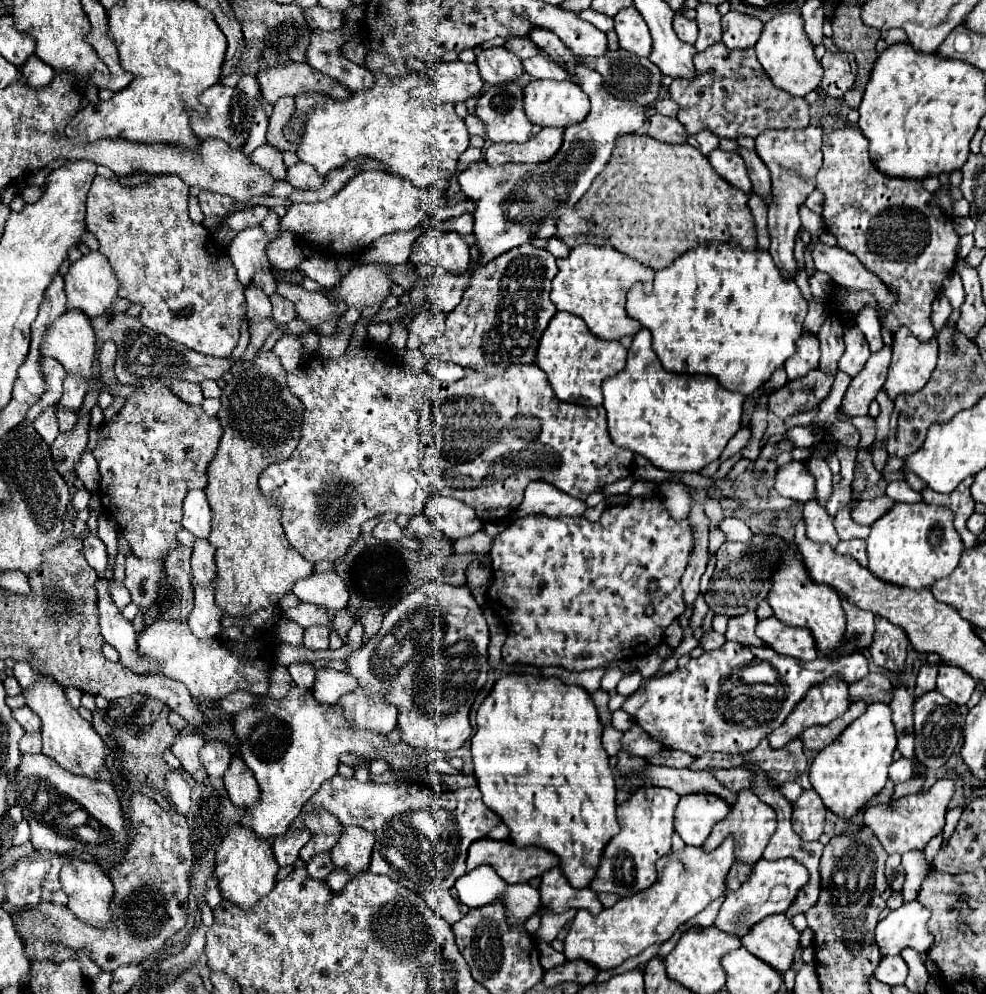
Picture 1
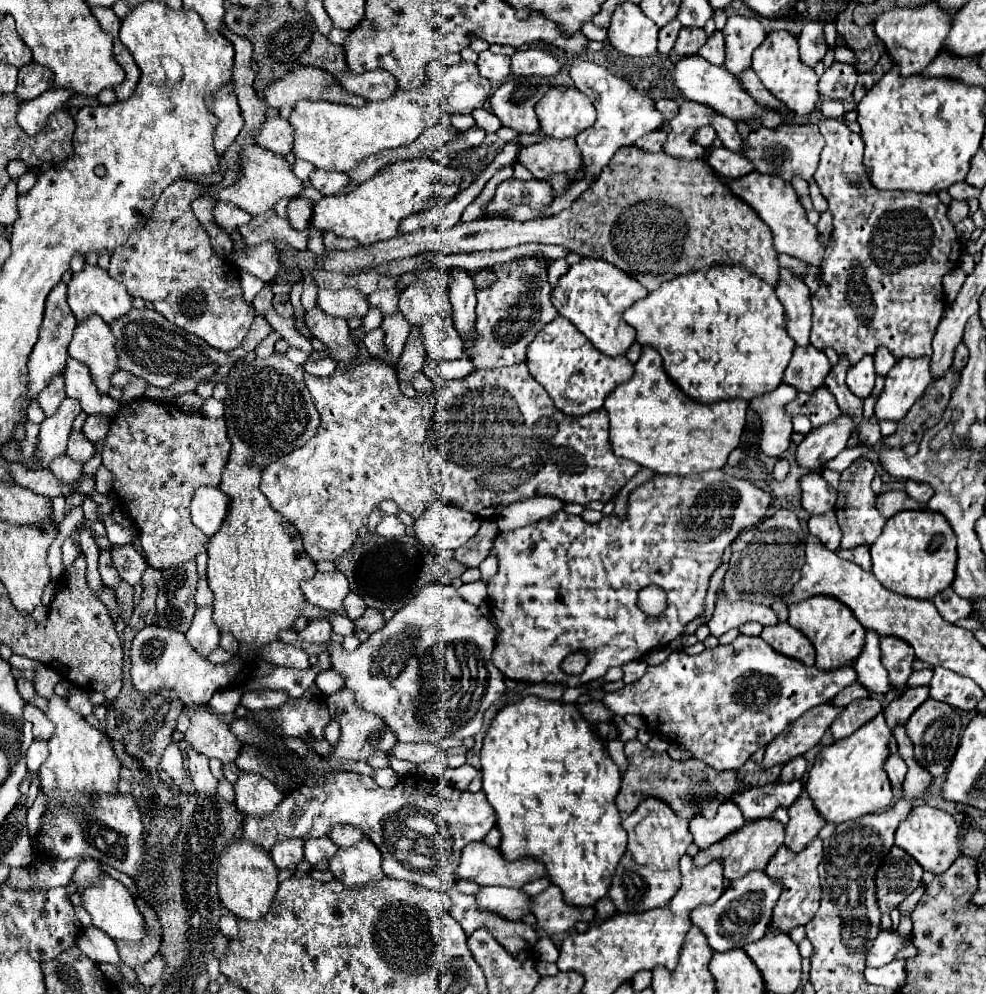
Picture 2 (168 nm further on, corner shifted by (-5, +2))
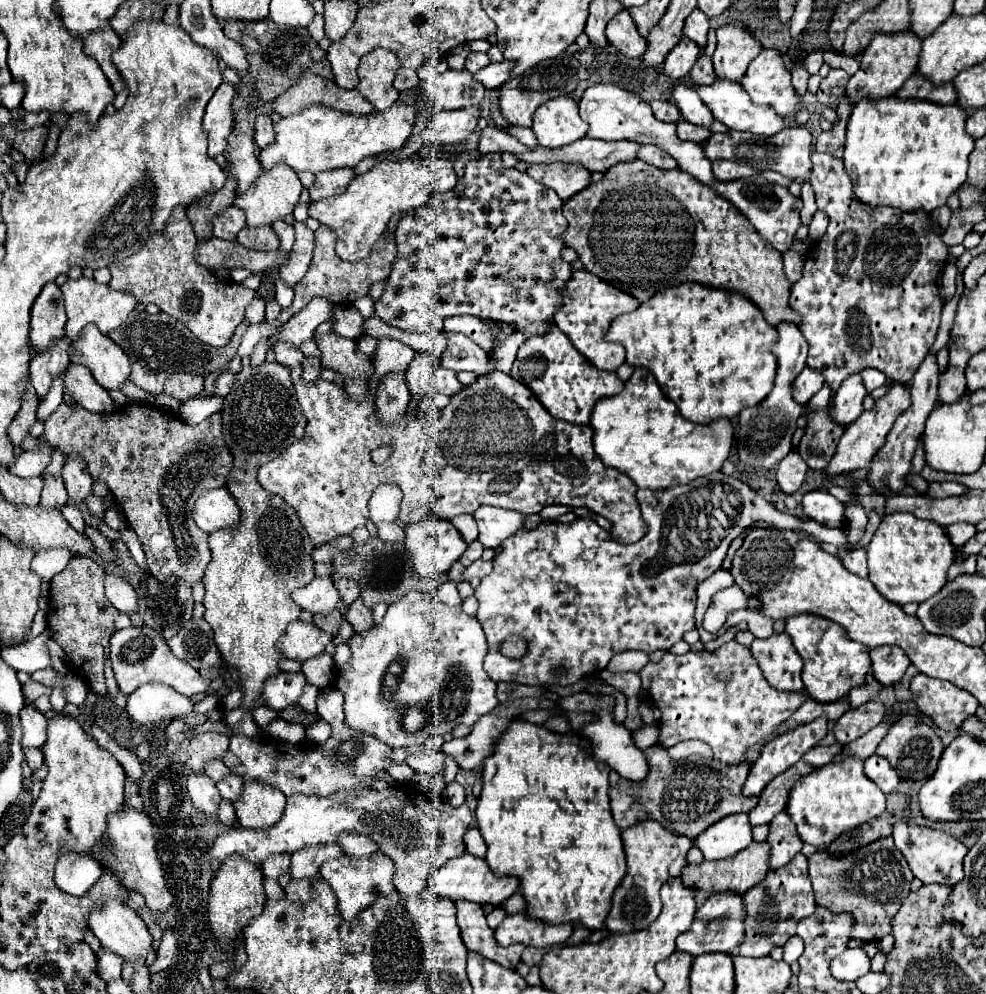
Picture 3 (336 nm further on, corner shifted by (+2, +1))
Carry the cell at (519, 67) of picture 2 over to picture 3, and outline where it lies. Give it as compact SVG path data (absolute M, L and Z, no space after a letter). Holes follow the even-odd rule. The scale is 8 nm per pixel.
M502 60L496 64L488 64L482 72L476 72L474 78L480 80L486 88L498 88L512 78L512 66L516 66L516 60Z

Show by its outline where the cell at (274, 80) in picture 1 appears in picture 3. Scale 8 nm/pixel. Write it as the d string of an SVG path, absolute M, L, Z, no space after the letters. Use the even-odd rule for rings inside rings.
M304 74L288 92L272 100L272 110L280 116L290 116L306 106L324 104L348 114L370 114L374 112L372 104L364 100L356 90L344 90L332 80L326 80L316 74Z

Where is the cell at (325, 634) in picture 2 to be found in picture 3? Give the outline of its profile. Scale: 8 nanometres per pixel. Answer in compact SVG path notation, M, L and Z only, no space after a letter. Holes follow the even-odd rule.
M296 620L288 624L276 648L284 654L284 658L304 664L308 658L322 654L330 640L332 640L332 634L320 630L316 624Z

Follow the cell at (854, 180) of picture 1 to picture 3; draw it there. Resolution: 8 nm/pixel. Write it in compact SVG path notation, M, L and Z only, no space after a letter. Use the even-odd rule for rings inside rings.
M816 150L812 152L810 184L816 192L818 210L828 214L830 224L828 224L826 234L806 252L804 276L792 286L792 296L790 296L790 308L800 314L798 328L800 328L800 332L804 332L804 338L808 342L808 366L816 368L824 374L824 380L832 388L832 392L836 392L840 388L840 384L844 382L846 376L850 376L854 372L862 372L864 368L878 368L892 382L910 382L914 372L918 370L918 366L922 364L926 354L930 352L930 348L936 340L938 326L940 326L940 312L942 312L944 302L938 294L938 276L948 262L948 246L942 242L940 232L934 230L934 224L932 224L932 218L930 218L928 212L896 212L896 208L872 208L870 204L860 204L860 200L856 200L852 196L852 180L844 170L844 162L836 156L832 156L832 154L822 154L822 152L816 152Z

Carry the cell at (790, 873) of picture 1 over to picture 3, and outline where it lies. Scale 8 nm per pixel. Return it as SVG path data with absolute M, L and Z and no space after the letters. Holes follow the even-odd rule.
M716 892L702 908L698 908L692 928L676 938L676 948L692 956L708 952L732 952L732 948L744 942L744 916L744 896L736 896L736 892Z

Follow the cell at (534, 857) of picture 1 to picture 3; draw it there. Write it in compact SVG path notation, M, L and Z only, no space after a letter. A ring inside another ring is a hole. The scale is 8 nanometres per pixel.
M464 852L464 854L460 854L460 858L456 856L456 858L448 860L448 864L444 864L436 872L432 872L428 878L428 888L442 898L450 898L450 900L462 898L462 900L470 900L476 904L488 902L492 906L498 906L518 890L518 880L516 880L516 876L496 876L488 868L484 858L478 858L478 856L472 856L470 852Z

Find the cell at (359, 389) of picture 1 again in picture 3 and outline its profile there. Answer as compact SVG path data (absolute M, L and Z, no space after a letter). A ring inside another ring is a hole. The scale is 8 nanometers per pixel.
M490 372L488 376L478 376L478 380L474 384L468 384L464 386L456 396L450 398L450 404L436 412L434 418L430 418L430 414L420 414L416 406L412 406L400 420L396 422L382 422L378 412L376 412L376 402L374 398L370 398L370 392L366 392L366 396L354 400L346 394L346 390L342 386L338 386L336 382L328 382L324 378L318 378L314 382L304 382L302 378L294 380L294 388L296 388L296 396L298 396L298 402L302 404L302 410L308 418L308 426L306 426L306 436L298 442L294 442L290 448L286 448L282 454L278 454L272 462L264 464L260 470L258 470L258 482L264 490L272 492L274 496L280 496L286 504L290 504L292 508L296 508L296 514L300 516L300 522L304 526L304 530L308 532L314 548L320 548L322 544L328 544L340 536L348 536L354 528L358 526L364 526L366 520L368 520L368 500L374 492L376 486L380 484L398 484L404 498L402 498L402 504L400 504L400 520L404 524L410 524L410 522L418 522L422 518L426 518L428 514L436 514L436 516L442 516L446 520L452 520L454 516L458 514L472 514L478 506L498 506L498 508L508 508L508 510L518 510L522 514L536 514L540 512L544 506L550 506L550 504L568 504L568 506L576 506L576 508L590 508L594 510L596 514L604 516L606 520L612 522L612 536L616 540L620 540L622 544L630 544L630 542L636 542L640 540L644 534L646 534L646 524L640 516L640 506L636 502L636 484L632 484L632 480L628 478L628 474L620 472L620 470L612 470L608 468L606 464L600 462L600 458L596 456L594 448L592 448L592 440L594 440L594 430L592 426L578 426L578 424L568 424L568 422L562 422L562 420L556 420L554 416L550 416L546 412L546 408L536 400L536 396L530 392L530 388L524 388L524 384L520 384L518 380L514 380L510 374L504 374L504 372ZM380 446L390 446L392 448L392 454L390 458L384 462L384 464L374 464L372 458L370 458L370 452L380 448Z

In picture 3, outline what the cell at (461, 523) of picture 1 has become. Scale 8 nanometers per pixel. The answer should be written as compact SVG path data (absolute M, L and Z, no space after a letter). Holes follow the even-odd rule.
M424 518L420 522L408 524L404 528L404 532L406 532L404 546L410 552L410 558L414 562L414 572L420 578L438 578L440 574L448 572L450 566L452 566L452 562L456 562L462 556L462 552L466 550L466 542L462 538L462 534L448 520Z

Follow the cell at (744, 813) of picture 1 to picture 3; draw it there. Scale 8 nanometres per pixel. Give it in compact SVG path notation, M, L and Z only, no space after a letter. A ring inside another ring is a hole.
M752 842L744 852L738 852L732 856L732 860L704 860L702 864L686 864L682 872L682 880L686 886L696 886L708 892L722 892L722 890L734 890L734 892L748 892L748 888L756 886L760 880L764 880L768 872L768 860L770 860L770 848L768 842Z

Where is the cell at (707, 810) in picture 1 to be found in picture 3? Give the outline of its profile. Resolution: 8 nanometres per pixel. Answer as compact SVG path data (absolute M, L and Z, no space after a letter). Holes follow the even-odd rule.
M732 814L716 824L708 826L708 832L702 832L694 846L700 848L706 860L720 860L734 856L752 842L752 826L746 814Z

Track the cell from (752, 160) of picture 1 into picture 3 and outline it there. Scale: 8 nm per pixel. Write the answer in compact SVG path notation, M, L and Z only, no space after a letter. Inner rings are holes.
M686 84L676 86L672 90L670 100L680 108L680 114L686 122L692 122L696 126L702 126L702 128L710 130L710 126L714 122L714 116L708 110L708 106L696 96L696 92L692 88L688 88Z

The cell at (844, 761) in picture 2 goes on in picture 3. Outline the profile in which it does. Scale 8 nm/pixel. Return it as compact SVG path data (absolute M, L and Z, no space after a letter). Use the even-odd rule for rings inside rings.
M842 756L838 762L830 762L826 766L816 768L816 772L802 776L792 786L786 808L798 828L800 838L816 848L824 848L844 830L856 828L880 816L884 810L884 792L864 776L864 760L856 760L856 756Z

